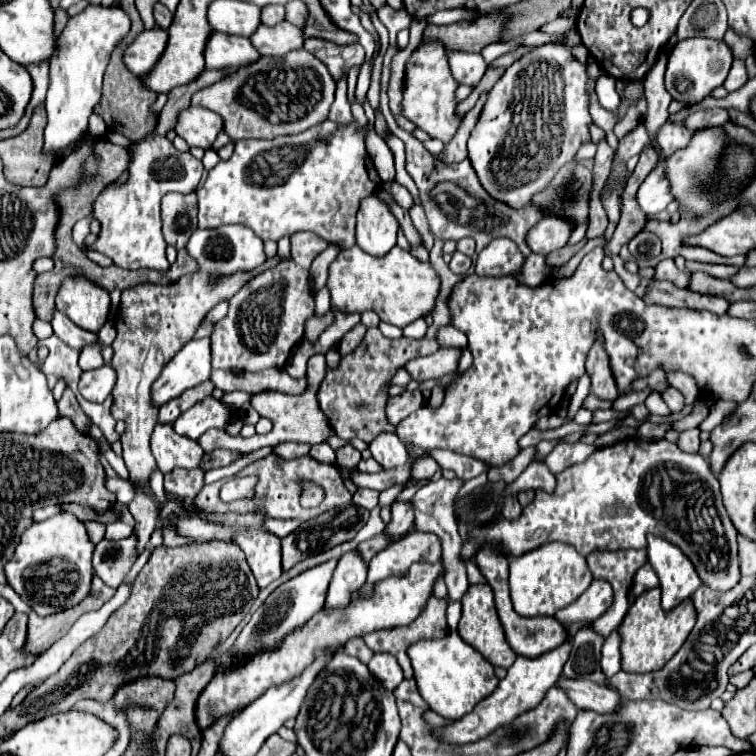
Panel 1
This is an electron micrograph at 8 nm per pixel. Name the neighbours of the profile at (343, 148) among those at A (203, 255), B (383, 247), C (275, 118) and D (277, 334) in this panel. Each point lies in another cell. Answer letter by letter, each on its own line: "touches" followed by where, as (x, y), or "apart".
A: touches (235, 223)
B: touches (356, 214)
C: touches (281, 135)
D: touches (314, 233)

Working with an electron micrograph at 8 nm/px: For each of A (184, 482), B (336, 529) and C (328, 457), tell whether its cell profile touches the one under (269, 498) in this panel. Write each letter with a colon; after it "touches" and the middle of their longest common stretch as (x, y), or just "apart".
A: touches (194, 498)
B: touches (326, 511)
C: touches (320, 461)

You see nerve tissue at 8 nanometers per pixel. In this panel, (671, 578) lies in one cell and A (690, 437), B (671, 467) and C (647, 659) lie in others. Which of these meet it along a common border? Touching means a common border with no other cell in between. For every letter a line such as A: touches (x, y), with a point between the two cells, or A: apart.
A: apart
B: touches (677, 548)
C: touches (669, 609)

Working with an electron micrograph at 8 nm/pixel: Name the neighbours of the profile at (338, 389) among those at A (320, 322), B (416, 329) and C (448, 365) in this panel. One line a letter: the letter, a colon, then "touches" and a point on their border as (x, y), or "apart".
A: apart
B: touches (413, 338)
C: touches (420, 356)

